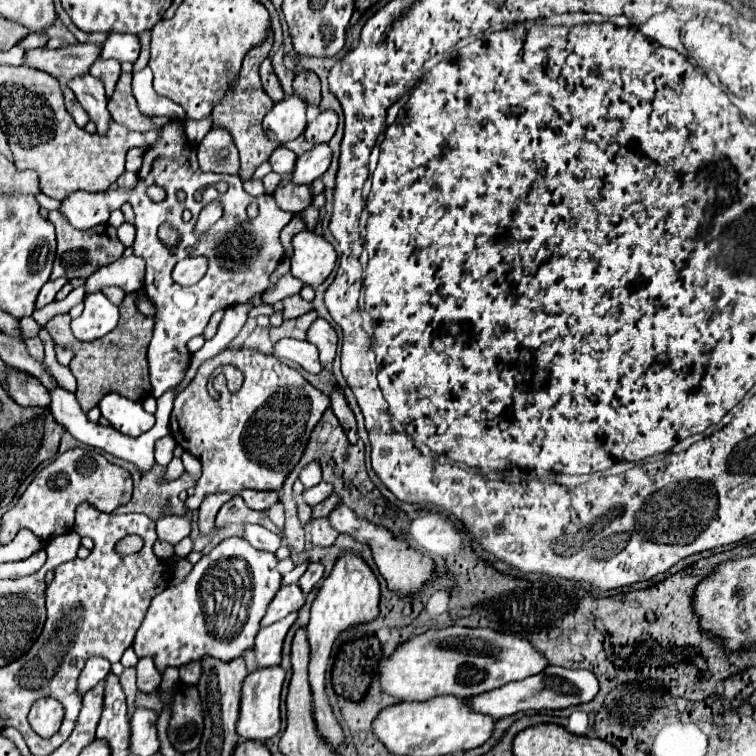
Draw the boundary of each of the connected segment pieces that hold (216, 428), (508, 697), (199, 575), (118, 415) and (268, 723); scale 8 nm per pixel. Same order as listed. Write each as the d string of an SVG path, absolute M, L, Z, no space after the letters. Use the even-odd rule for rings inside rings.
M226 349L224 353L204 361L196 373L196 377L182 389L182 393L174 399L174 409L170 415L170 433L176 439L178 445L188 449L200 463L202 463L202 477L196 483L194 495L186 499L186 507L190 511L198 509L206 495L218 493L218 491L232 491L240 493L242 489L280 489L284 483L284 477L292 471L292 467L298 463L304 445L308 443L310 431L322 417L324 409L330 405L330 397L318 389L314 389L300 371L288 367L280 359L272 355L258 353L254 349ZM222 365L234 365L244 373L244 383L238 393L220 397L214 401L208 391L206 383L216 367Z
M548 665L542 673L530 675L528 679L522 679L522 681L506 683L498 689L492 689L492 691L486 691L486 693L480 693L480 695L472 695L466 701L468 701L468 707L472 711L476 709L476 713L500 719L500 717L506 717L506 715L514 715L518 711L564 709L564 707L580 705L580 703L590 701L596 693L598 693L598 679L594 677L594 673L582 671L582 669L564 669L564 667Z
M228 537L220 541L194 565L190 575L180 585L170 585L154 597L134 637L136 655L154 657L158 671L164 671L170 665L180 667L184 663L198 661L204 655L212 655L224 661L244 655L244 651L254 645L254 637L260 629L260 619L264 617L268 603L280 589L280 573L276 569L276 563L278 559L274 553L252 549L252 545L248 545L242 537Z
M108 393L98 407L102 411L102 417L106 417L114 429L130 437L138 437L140 433L152 429L156 423L156 417L152 413L146 413L142 403L130 401L120 393Z
M266 667L256 669L246 675L242 683L242 697L240 697L240 715L236 723L236 733L240 739L258 739L266 741L280 731L280 691L284 683L284 669L282 667Z

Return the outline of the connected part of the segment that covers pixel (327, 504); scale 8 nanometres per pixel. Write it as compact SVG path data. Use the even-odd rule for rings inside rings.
M330 495L326 501L316 505L316 509L312 509L312 517L326 517L338 503L340 503L340 499L336 495Z

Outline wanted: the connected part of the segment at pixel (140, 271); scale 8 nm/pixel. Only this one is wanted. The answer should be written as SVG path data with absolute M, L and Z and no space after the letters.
M126 257L120 259L120 263L112 263L106 267L100 267L98 273L92 273L92 277L86 279L86 295L102 291L108 285L122 287L124 291L136 291L144 283L144 271L146 263L140 257Z

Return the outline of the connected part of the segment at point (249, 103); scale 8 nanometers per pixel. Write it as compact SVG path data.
M268 33L268 41L264 41L264 45L252 49L252 53L248 53L248 57L244 57L244 65L240 69L240 81L236 83L236 89L232 89L232 93L228 93L228 99L224 99L216 107L216 117L214 117L214 127L226 129L232 135L234 145L238 147L240 165L242 165L240 177L244 181L248 181L252 177L252 173L264 161L268 161L272 151L278 147L274 141L268 141L264 137L264 131L262 131L262 119L272 109L274 103L272 103L272 99L268 95L264 95L264 89L262 89L262 83L260 83L260 75L258 75L258 67L268 57L270 47L272 47L272 33Z

